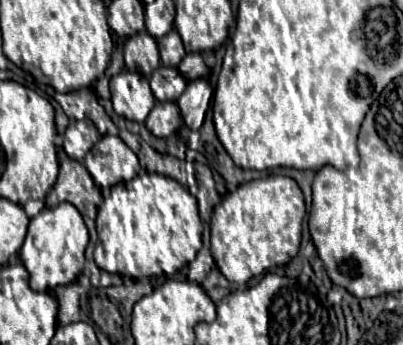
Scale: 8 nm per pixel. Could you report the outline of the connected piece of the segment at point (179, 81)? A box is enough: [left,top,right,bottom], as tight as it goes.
[149,65,187,101]

